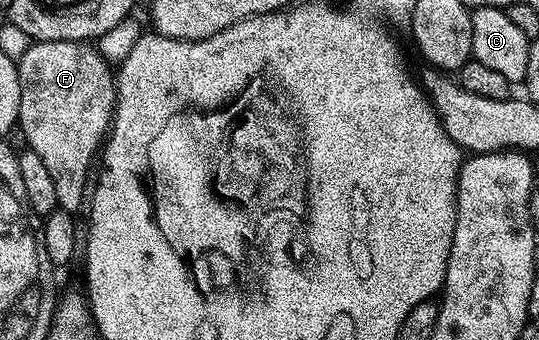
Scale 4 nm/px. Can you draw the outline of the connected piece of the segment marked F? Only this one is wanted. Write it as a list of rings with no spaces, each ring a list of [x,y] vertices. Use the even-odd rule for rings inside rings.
[[[38,41],[18,58],[20,82],[22,83],[22,103],[20,104],[19,132],[24,132],[24,145],[42,159],[46,172],[53,180],[57,192],[56,204],[70,214],[81,207],[88,193],[88,172],[92,169],[92,159],[97,158],[106,134],[114,120],[116,108],[116,78],[114,69],[104,62],[104,57],[91,44],[83,41]]]

